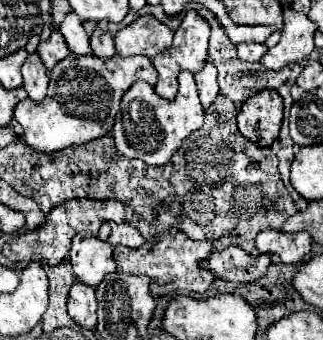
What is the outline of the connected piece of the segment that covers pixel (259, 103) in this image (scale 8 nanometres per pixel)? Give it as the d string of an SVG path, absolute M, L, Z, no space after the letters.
M261 90L251 96L237 116L239 132L259 146L271 146L279 138L281 120L283 100L273 90Z

